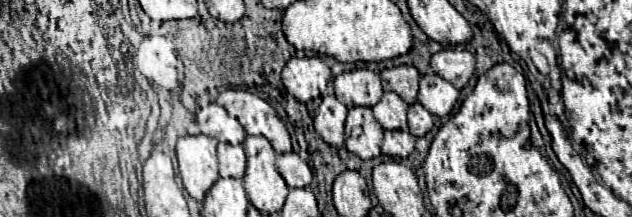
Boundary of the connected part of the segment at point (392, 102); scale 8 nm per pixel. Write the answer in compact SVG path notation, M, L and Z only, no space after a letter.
M383 93L381 101L373 107L375 119L383 129L407 129L407 103L397 93Z

